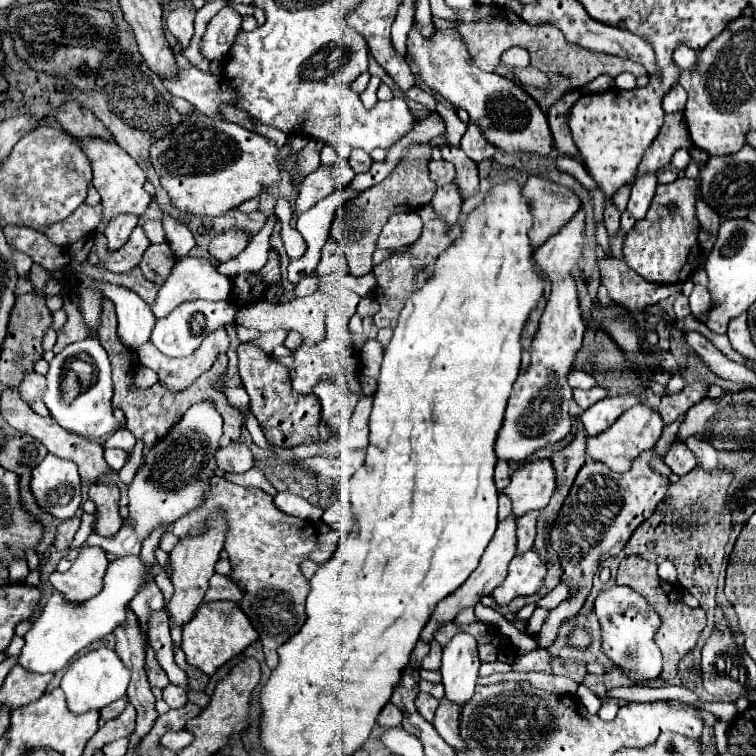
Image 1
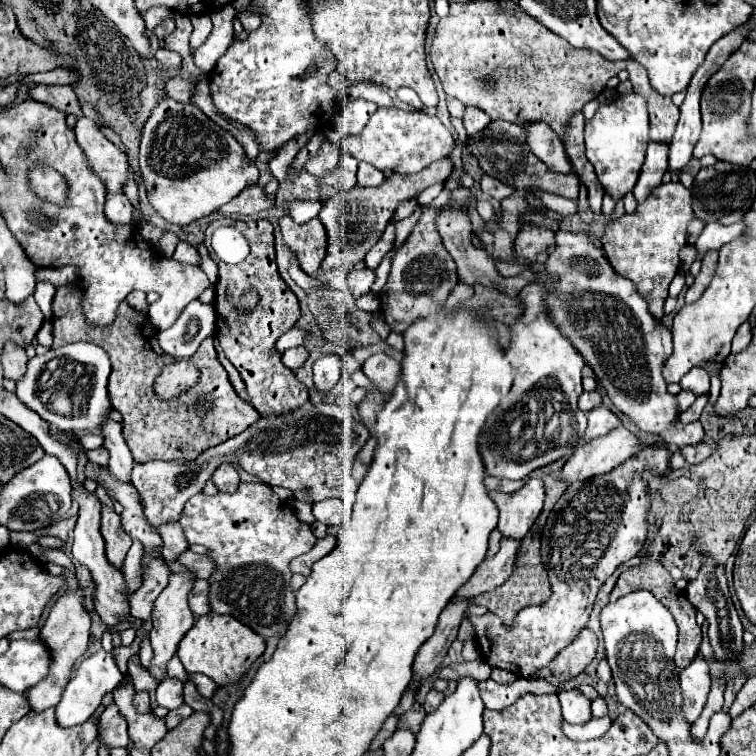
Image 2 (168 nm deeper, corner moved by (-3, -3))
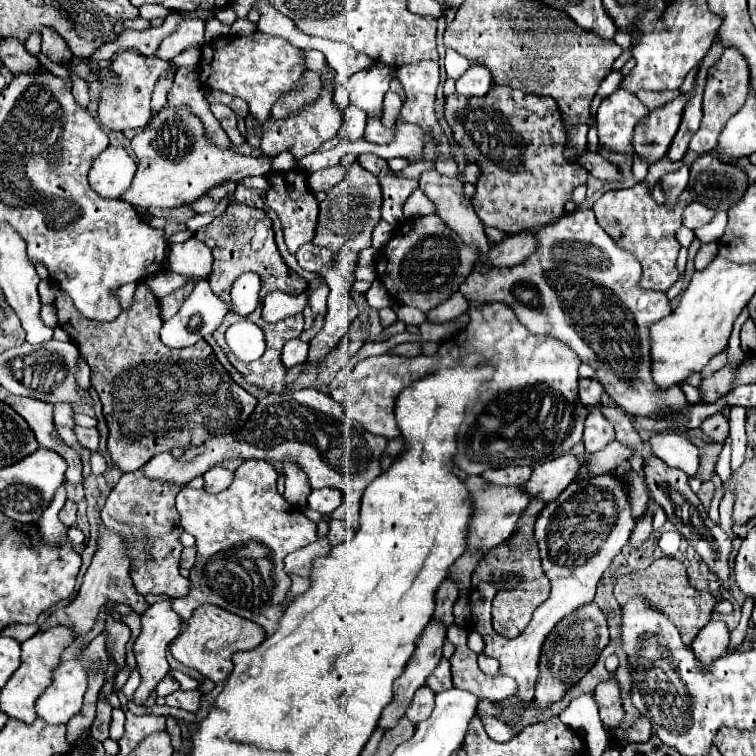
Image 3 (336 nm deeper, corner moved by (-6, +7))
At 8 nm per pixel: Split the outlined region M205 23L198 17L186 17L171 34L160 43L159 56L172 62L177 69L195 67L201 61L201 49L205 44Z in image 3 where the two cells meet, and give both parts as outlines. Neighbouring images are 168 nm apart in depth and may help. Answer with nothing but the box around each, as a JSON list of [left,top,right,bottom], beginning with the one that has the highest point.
[[159,17,205,62],[172,47,201,69]]

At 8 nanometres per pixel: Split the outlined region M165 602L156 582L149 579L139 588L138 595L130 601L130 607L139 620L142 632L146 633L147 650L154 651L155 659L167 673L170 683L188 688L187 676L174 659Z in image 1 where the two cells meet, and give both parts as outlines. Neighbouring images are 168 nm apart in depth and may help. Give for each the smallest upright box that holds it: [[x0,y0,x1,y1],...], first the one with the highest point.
[[130,579,165,632],[147,609,188,688]]

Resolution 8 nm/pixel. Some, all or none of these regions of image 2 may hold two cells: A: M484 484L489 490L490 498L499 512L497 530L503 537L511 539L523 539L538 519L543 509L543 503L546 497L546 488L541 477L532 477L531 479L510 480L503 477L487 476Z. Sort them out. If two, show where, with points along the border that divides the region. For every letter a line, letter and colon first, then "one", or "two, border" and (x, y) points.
A: two, border (526, 481), (514, 492), (489, 492)

